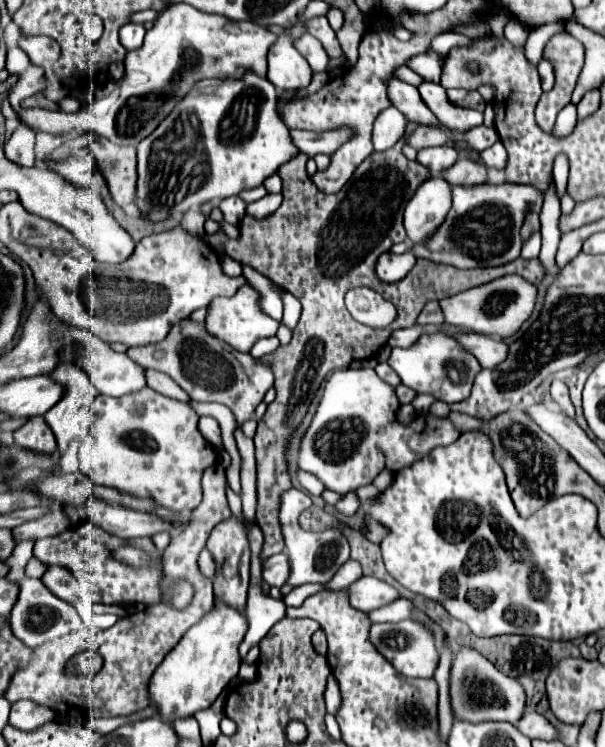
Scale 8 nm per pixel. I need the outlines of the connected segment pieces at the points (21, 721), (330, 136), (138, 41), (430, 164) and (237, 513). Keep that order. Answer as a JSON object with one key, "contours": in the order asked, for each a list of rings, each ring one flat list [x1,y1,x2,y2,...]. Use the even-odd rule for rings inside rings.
{"contours":[[[20,700,20,702,12,704,8,722,20,730,34,730,34,728,38,728,44,722,50,722,54,718,56,718,54,710,44,708,36,702,30,702,30,700]],[[290,130,292,142,300,152,308,156,316,154,332,154,340,144,344,144,350,136,348,130,332,130,332,132,304,132,304,130]],[[128,22,128,24,124,24,124,26,120,28,120,42,122,42,122,46,124,46,126,50,134,50,134,48,140,48,140,46,142,46,144,34,146,34,146,30,144,30,142,24,132,24,132,22]],[[442,146,442,148,424,148,418,152,418,162,422,166,426,166,430,172,440,174,444,170,448,170,450,166,454,166,454,162,458,160,458,152,452,150,450,146]],[[228,488,228,504,230,504,232,516,238,518,238,520,242,520,242,518,244,518,244,516,242,516,242,500,240,500,240,496,234,494,230,488]]]}

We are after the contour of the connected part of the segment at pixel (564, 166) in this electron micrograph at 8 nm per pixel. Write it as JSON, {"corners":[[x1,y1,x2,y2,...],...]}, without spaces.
{"corners":[[565,154,556,156,553,164,553,178,556,186,556,193,559,199,566,191,569,174,569,163]]}

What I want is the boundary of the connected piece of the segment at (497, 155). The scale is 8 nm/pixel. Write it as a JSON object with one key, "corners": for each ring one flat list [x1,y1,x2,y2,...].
{"corners":[[496,142,496,144,490,146,488,150,480,152,480,160,482,160,484,166,492,166,492,168,502,170,504,164,506,164,506,150,504,150,502,142]]}

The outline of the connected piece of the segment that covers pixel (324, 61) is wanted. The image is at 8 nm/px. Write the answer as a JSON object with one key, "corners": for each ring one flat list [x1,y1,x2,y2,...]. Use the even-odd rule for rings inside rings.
{"corners":[[304,34,300,40,296,40,296,48,300,50,300,54,308,60,310,68,314,72,322,72,328,66,328,54,326,50,320,46,320,42,316,38,312,38,310,34]]}

